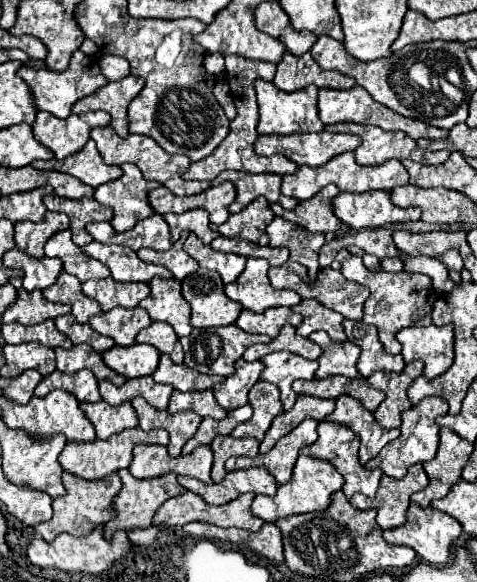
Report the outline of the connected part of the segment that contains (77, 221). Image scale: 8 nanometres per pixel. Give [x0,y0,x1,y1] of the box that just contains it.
[44,195,112,247]

